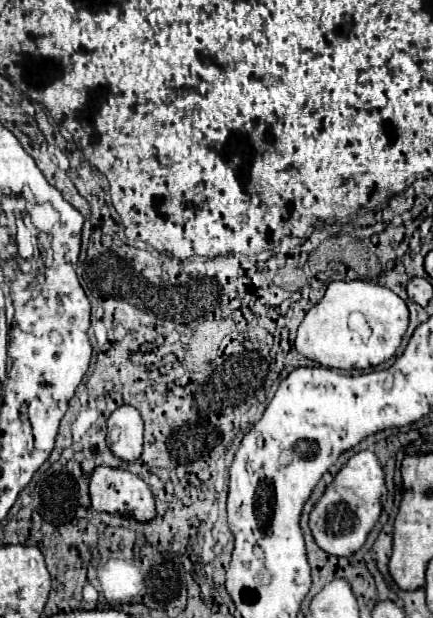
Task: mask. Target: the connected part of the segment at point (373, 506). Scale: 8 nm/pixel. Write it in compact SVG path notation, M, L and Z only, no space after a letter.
M371 451L355 453L343 467L337 471L333 481L325 487L321 499L309 515L309 529L315 543L329 555L353 555L363 547L369 531L381 515L381 497L387 493L383 481L383 469Z

